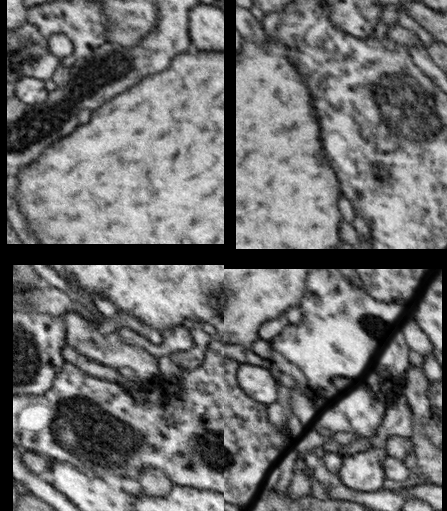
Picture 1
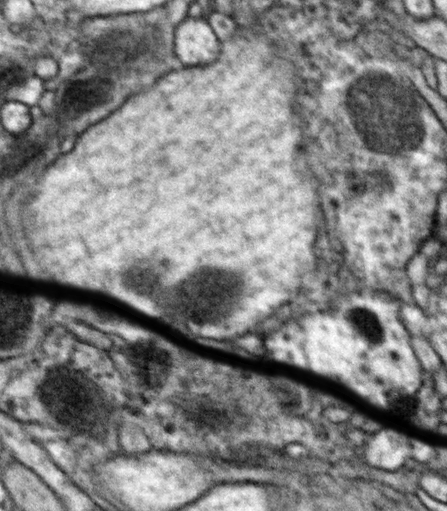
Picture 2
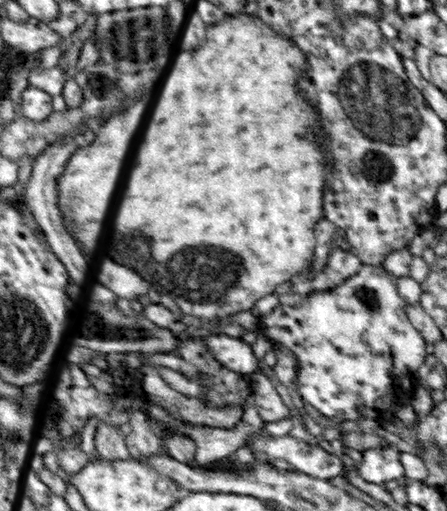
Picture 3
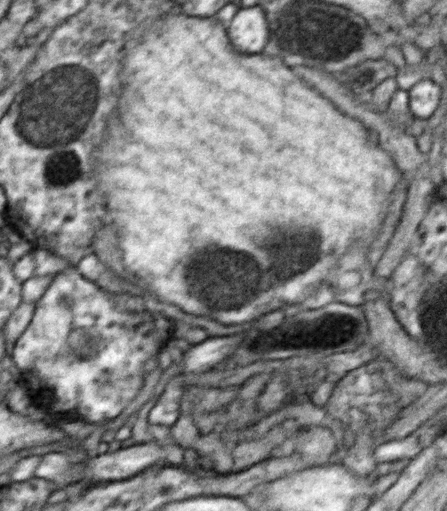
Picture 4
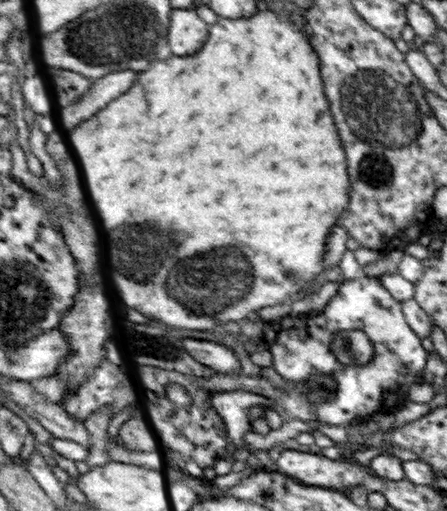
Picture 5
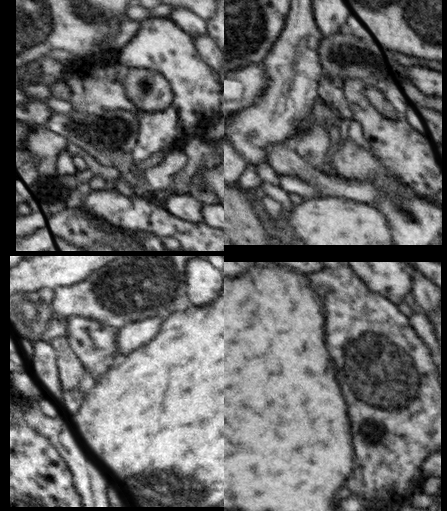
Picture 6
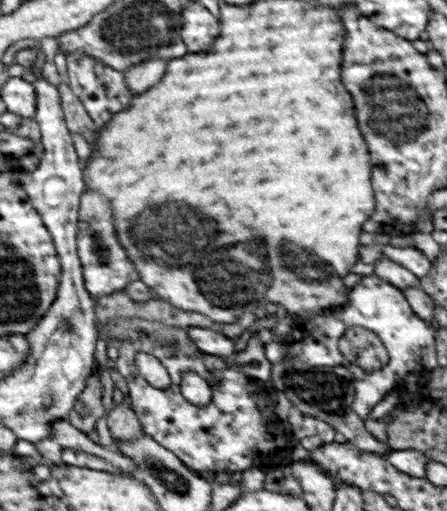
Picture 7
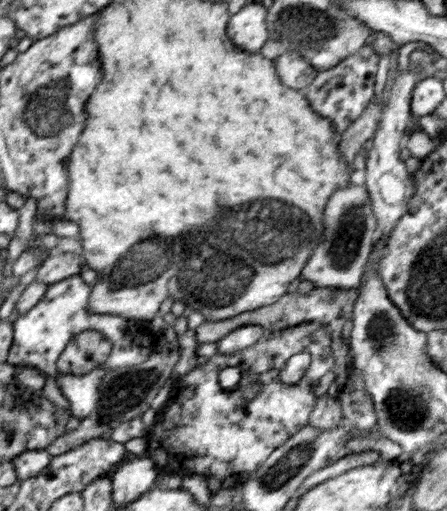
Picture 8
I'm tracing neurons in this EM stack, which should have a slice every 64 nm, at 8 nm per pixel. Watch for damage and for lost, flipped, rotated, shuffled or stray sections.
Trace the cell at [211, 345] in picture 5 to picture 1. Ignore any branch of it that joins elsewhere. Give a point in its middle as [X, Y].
[257, 382]

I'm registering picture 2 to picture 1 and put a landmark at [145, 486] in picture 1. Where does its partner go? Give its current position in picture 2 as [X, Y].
[124, 450]

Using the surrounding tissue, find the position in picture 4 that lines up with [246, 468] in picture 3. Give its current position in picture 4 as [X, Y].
[189, 472]

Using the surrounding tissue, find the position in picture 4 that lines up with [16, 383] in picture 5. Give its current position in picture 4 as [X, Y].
[443, 387]

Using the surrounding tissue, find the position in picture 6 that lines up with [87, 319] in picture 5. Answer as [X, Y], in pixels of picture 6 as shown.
[295, 53]

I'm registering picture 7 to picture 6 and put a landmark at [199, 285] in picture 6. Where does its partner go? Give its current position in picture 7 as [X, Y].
[195, 31]

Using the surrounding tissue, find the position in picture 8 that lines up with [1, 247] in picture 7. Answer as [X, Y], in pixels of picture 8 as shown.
[445, 247]

